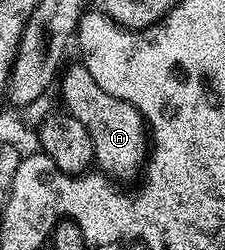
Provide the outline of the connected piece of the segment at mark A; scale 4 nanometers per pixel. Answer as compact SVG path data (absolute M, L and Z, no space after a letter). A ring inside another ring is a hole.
M81 64L68 66L60 74L62 102L66 105L63 107L65 113L72 115L76 120L80 120L80 124L84 124L84 128L88 128L94 144L94 160L97 169L105 174L107 178L123 180L122 178L135 177L134 179L137 179L148 161L148 127L141 112L132 104L112 96L112 92L104 92L104 88L100 88L100 84L96 84L96 80L92 80L92 72L88 72L85 66Z

